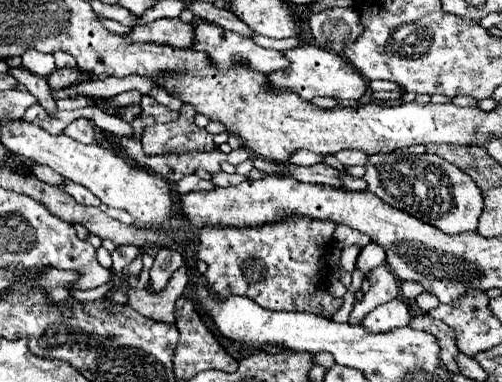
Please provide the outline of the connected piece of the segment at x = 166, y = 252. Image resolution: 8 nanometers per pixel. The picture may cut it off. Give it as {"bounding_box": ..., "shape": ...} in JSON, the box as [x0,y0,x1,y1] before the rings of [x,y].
{"bounding_box":[151,248,183,294],"shape":[[[161,248],[155,256],[153,268],[151,268],[151,286],[153,286],[153,294],[159,294],[165,284],[169,282],[169,278],[173,276],[173,272],[183,264],[183,258],[179,252],[171,250],[171,248]]]}

